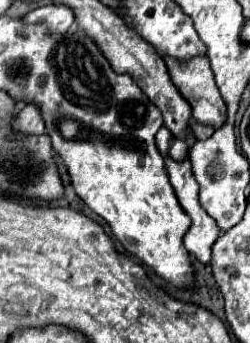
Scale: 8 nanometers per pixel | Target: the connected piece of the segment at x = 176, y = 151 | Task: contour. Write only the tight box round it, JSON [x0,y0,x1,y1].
[168,139,188,161]

